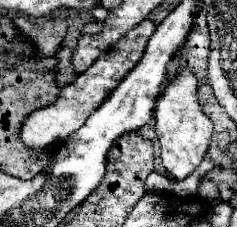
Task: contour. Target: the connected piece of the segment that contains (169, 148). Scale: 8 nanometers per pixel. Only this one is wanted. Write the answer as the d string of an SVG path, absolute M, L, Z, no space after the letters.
M184 68L160 92L154 106L154 120L156 120L154 128L160 144L162 164L168 170L168 174L176 180L184 180L198 168L198 164L204 160L204 154L212 138L212 120L202 112L196 92L198 92L198 80L190 68Z

